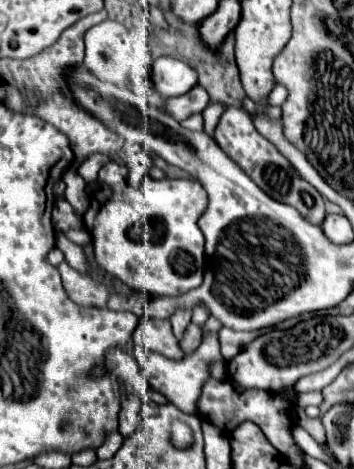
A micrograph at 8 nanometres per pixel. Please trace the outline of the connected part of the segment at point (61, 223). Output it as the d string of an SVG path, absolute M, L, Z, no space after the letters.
M66 200L56 202L56 210L52 210L52 222L60 230L70 230L70 228L82 228L82 218L78 218L72 210L72 206Z

